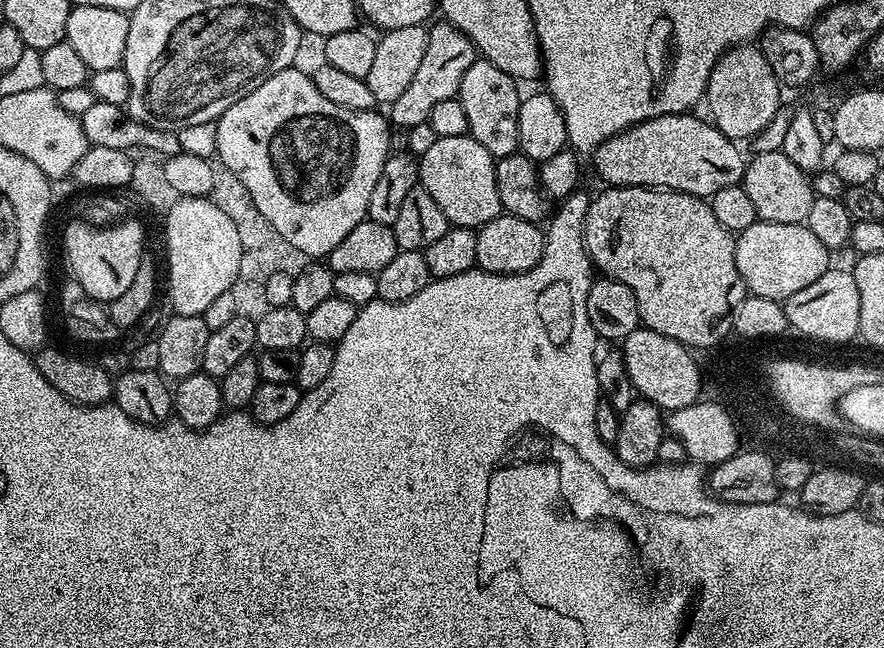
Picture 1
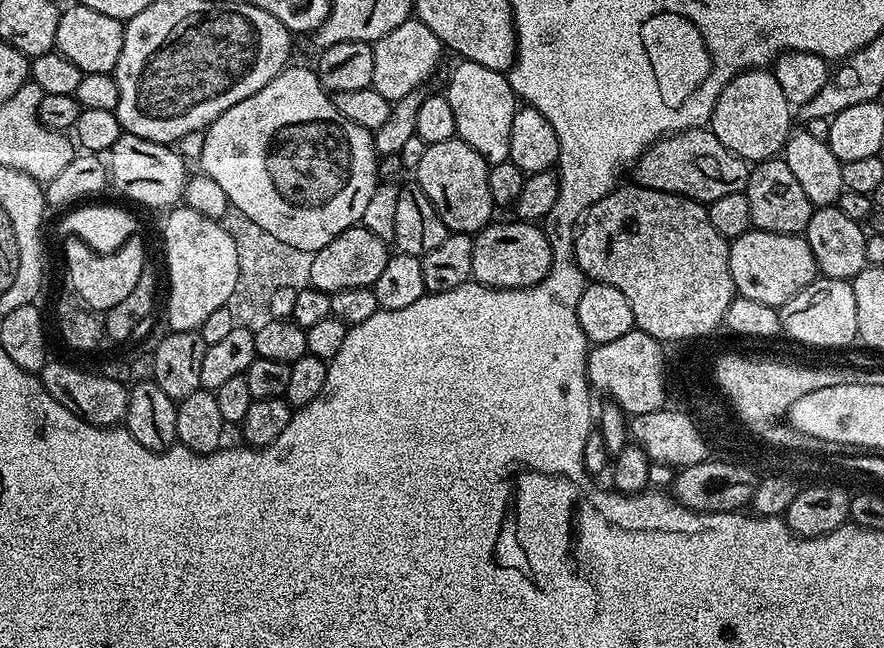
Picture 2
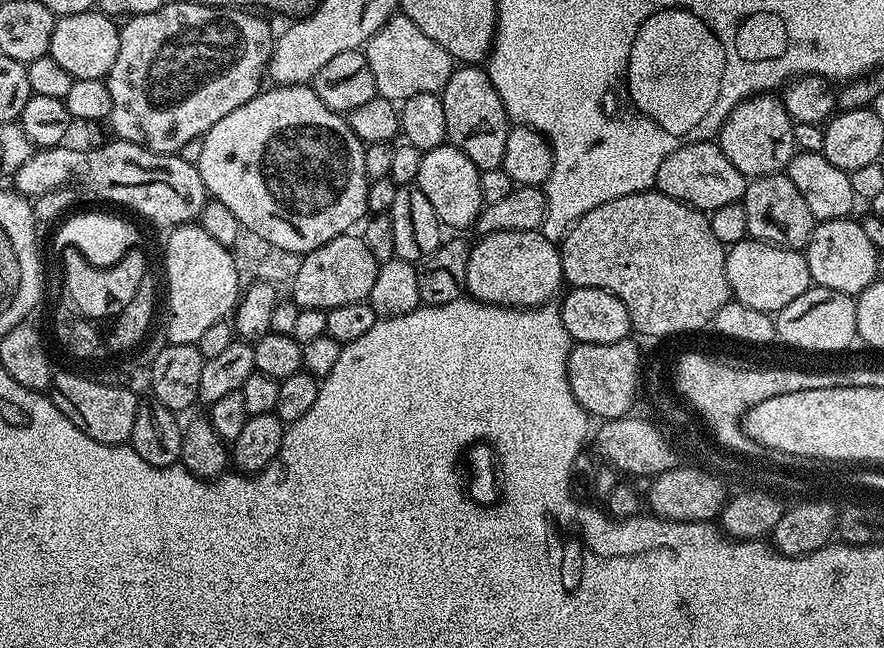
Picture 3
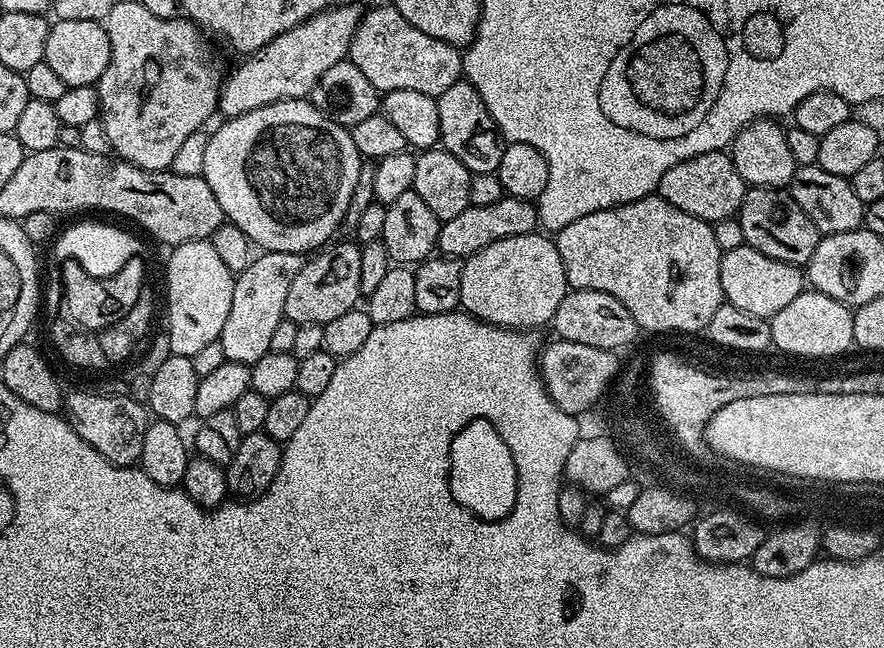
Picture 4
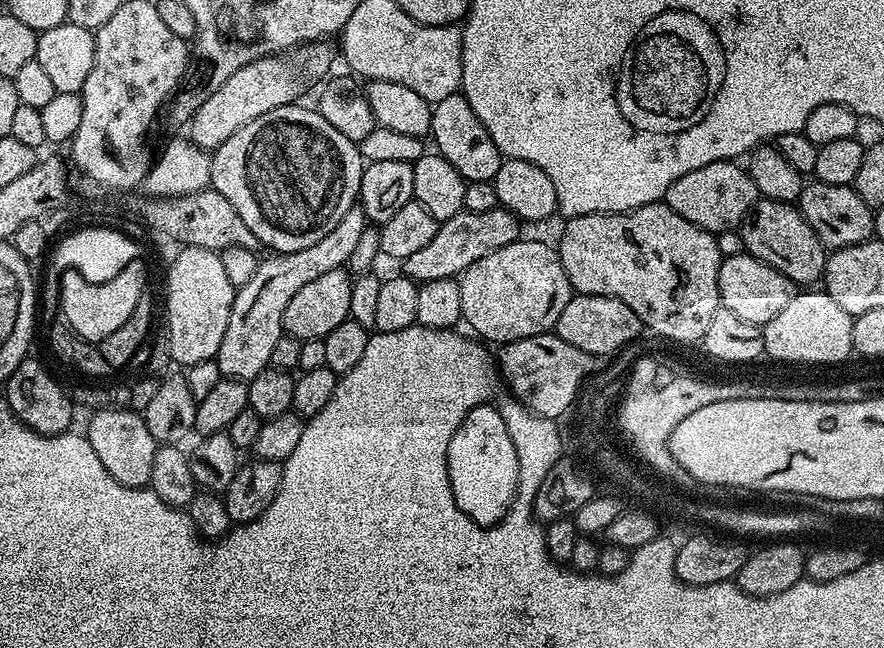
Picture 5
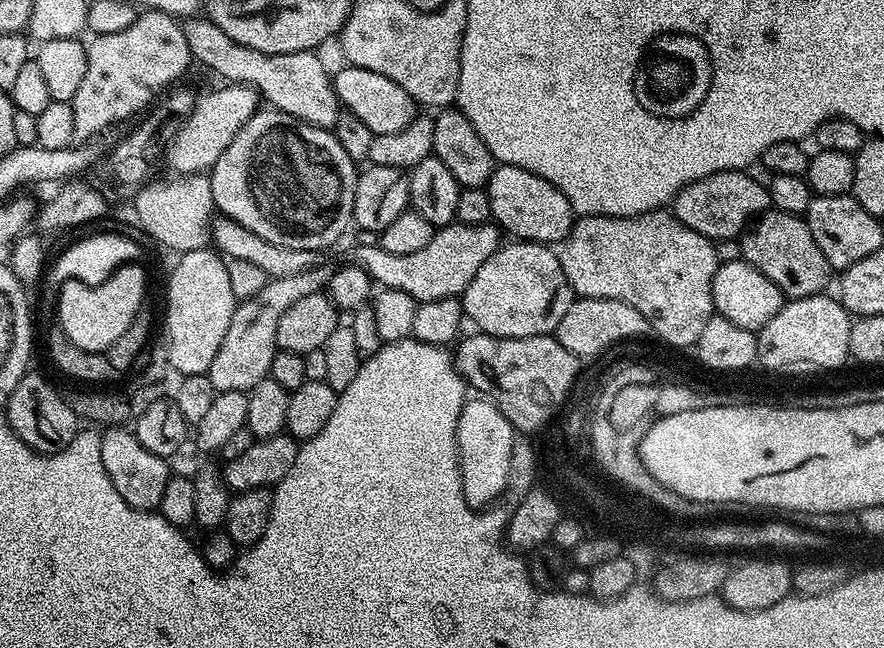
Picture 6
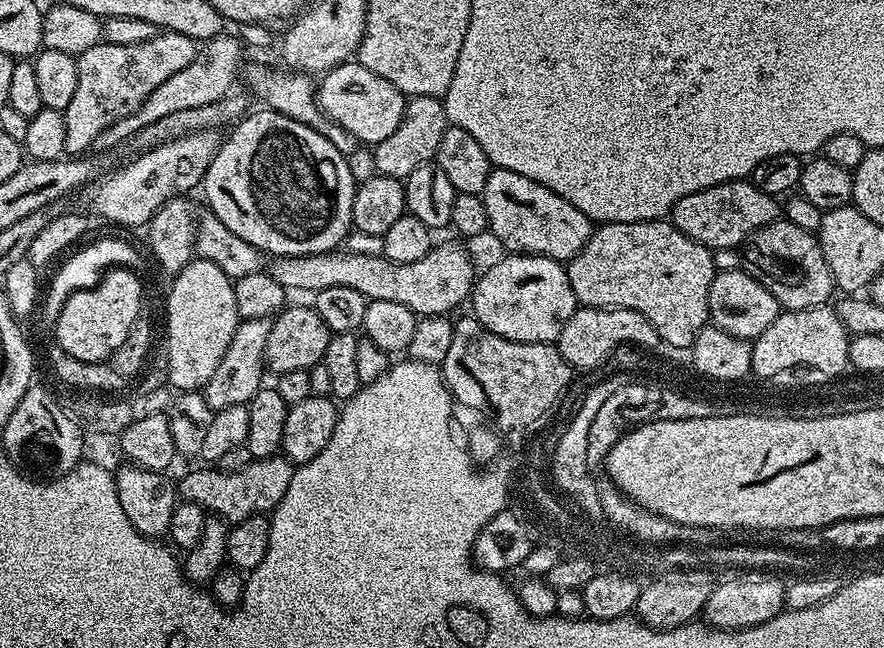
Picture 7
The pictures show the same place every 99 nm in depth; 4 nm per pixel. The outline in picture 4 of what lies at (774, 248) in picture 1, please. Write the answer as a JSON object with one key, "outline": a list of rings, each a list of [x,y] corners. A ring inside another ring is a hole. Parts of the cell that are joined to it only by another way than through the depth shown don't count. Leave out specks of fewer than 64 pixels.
{"outline":[[[749,244],[723,253],[720,269],[725,301],[738,306],[738,310],[746,310],[746,314],[771,318],[778,314],[778,310],[786,310],[786,306],[790,306],[798,294],[806,291],[806,272],[801,265],[778,262],[778,258],[770,258]]]}

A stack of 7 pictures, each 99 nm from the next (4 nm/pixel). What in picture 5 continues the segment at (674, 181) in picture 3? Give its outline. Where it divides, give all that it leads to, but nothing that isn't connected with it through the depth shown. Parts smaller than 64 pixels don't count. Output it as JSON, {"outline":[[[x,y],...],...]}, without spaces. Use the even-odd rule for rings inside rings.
{"outline":[[[730,160],[710,162],[710,166],[698,166],[698,170],[690,170],[690,174],[682,174],[666,190],[663,203],[674,210],[674,214],[682,214],[686,222],[694,222],[702,230],[711,232],[730,232],[739,229],[749,208],[756,205],[758,193],[754,182],[739,163]]]}

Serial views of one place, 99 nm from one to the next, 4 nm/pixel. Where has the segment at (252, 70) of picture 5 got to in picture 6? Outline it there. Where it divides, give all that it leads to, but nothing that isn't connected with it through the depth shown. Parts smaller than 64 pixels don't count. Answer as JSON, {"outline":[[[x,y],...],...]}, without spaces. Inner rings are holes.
{"outline":[[[225,83],[224,88],[201,95],[186,122],[176,131],[176,136],[168,145],[166,164],[173,168],[176,176],[195,176],[207,173],[218,162],[222,150],[234,142],[238,130],[250,122],[258,110],[258,93],[246,84]]]}

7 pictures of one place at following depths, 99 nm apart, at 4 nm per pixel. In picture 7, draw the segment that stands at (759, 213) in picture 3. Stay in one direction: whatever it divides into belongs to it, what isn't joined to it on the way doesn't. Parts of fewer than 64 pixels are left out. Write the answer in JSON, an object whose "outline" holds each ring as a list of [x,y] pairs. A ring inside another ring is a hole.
{"outline":[[[786,218],[770,222],[748,236],[742,245],[742,267],[754,279],[762,282],[762,286],[766,286],[770,294],[774,294],[781,309],[790,312],[827,305],[831,301],[828,299],[831,298],[832,292],[834,293],[830,266],[826,266],[826,258],[820,249],[819,239],[813,233],[802,230],[802,226],[794,226]]]}

